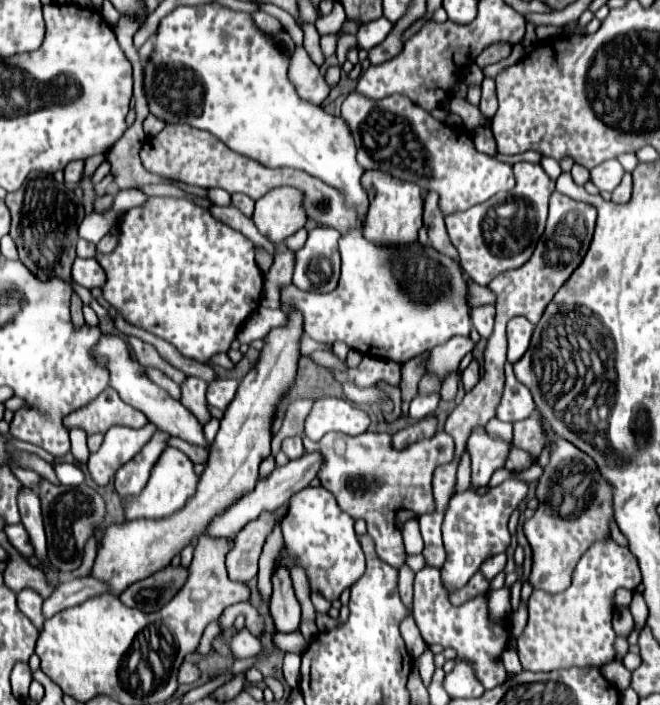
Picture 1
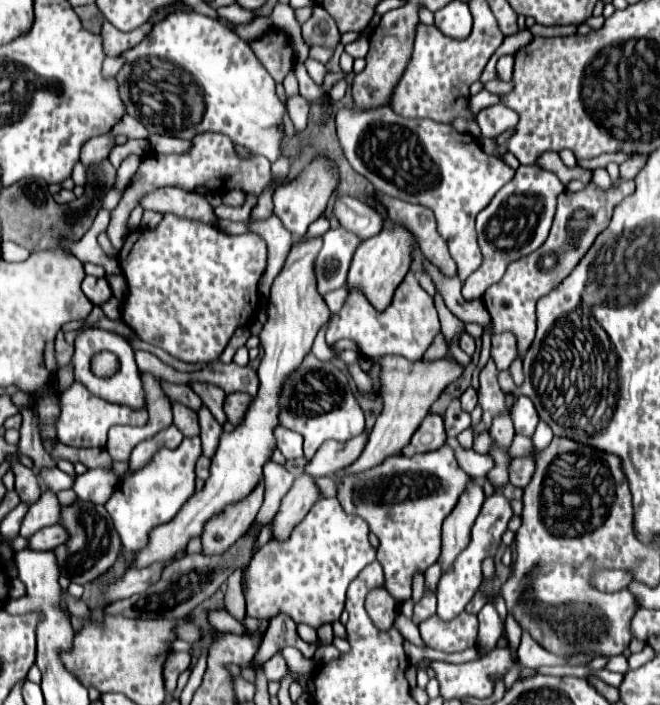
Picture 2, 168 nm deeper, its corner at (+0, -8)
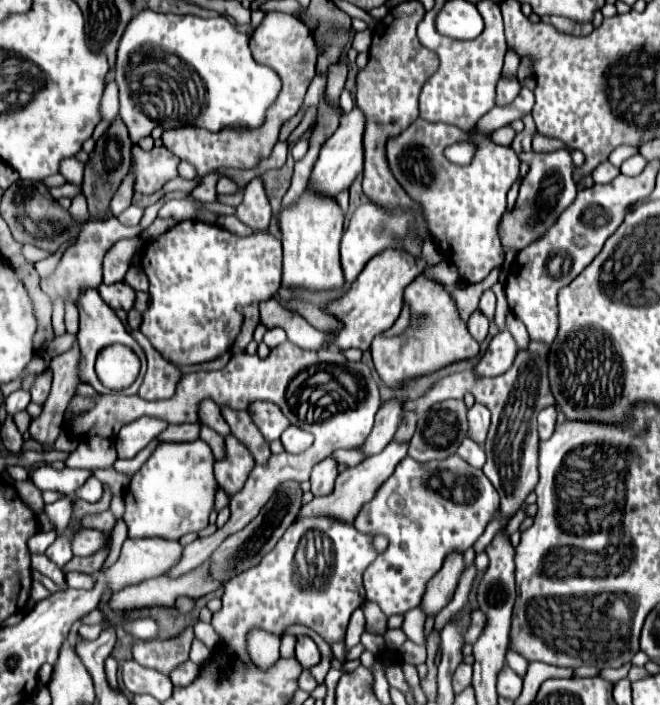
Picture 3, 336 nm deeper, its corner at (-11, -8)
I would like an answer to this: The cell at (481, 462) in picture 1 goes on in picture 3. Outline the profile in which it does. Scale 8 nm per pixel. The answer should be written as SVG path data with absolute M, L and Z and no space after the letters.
M452 551L448 553L448 557L444 559L444 567L440 569L440 573L434 575L434 579L430 579L424 599L422 599L422 609L426 611L426 615L436 615L444 605L450 603L458 581L464 573L464 551Z

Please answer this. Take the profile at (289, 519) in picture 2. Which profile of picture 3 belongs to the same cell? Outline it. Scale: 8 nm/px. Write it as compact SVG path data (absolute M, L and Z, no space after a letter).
M326 457L324 461L320 461L310 475L310 483L312 483L312 493L314 497L322 497L332 493L334 481L336 481L338 469L336 469L336 461L332 457Z

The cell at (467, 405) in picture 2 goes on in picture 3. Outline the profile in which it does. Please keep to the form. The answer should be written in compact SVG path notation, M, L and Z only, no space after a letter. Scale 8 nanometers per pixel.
M474 403L468 409L468 425L470 425L470 439L474 439L476 443L484 443L486 433L488 433L488 425L490 425L490 411L488 407L484 407L482 403Z

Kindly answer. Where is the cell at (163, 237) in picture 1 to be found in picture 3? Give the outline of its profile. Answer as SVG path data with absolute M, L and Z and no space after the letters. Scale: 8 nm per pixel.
M188 219L176 223L176 227L146 243L140 265L150 279L150 305L142 313L140 331L162 353L162 357L172 363L206 363L230 351L242 329L244 307L264 303L272 299L272 295L280 289L282 243L268 233L236 237L218 225Z

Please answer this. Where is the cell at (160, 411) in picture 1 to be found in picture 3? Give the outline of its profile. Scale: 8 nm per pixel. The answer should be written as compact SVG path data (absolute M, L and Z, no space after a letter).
M96 289L84 291L84 295L82 295L80 301L78 301L78 311L80 311L80 331L78 331L78 345L80 345L80 381L92 385L98 393L112 393L110 389L106 389L106 387L98 381L98 377L96 377L96 373L94 373L94 361L96 361L98 351L104 349L106 345L122 343L122 345L128 345L130 349L134 349L134 353L136 353L136 355L140 357L140 361L142 361L142 369L140 369L138 379L136 379L128 389L122 391L122 395L136 395L136 393L138 393L138 387L140 387L140 383L142 383L142 379L144 379L144 349L142 349L142 347L138 345L138 341L130 335L130 331L122 325L122 321L120 321L118 315L114 313L114 309L110 309L110 307L100 299L100 295L98 295Z

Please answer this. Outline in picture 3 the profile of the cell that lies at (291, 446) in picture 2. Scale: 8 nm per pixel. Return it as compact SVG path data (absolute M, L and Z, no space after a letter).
M290 425L282 433L280 441L282 441L282 445L284 445L284 449L288 453L294 453L296 455L296 453L304 453L314 443L314 437L308 431L304 431L304 429L296 427L296 425Z

